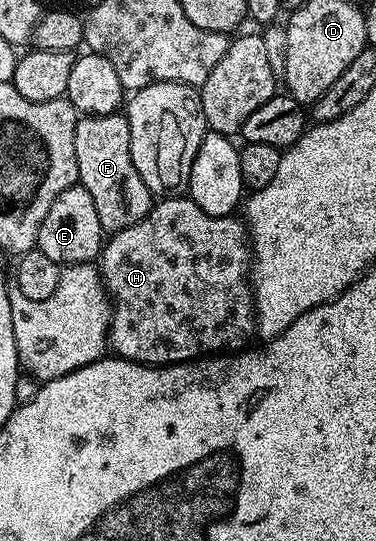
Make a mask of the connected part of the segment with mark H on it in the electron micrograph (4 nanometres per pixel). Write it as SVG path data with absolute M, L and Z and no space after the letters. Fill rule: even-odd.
M167 196L156 201L152 205L151 211L137 224L124 230L114 231L106 239L101 250L101 257L97 262L101 281L113 303L109 331L110 349L118 357L127 358L131 362L143 362L146 366L170 366L173 362L189 362L193 358L202 358L220 352L235 352L246 347L248 345L247 337L250 334L254 335L257 330L253 313L253 295L249 285L249 263L252 258L248 231L238 217L209 216L190 196Z

